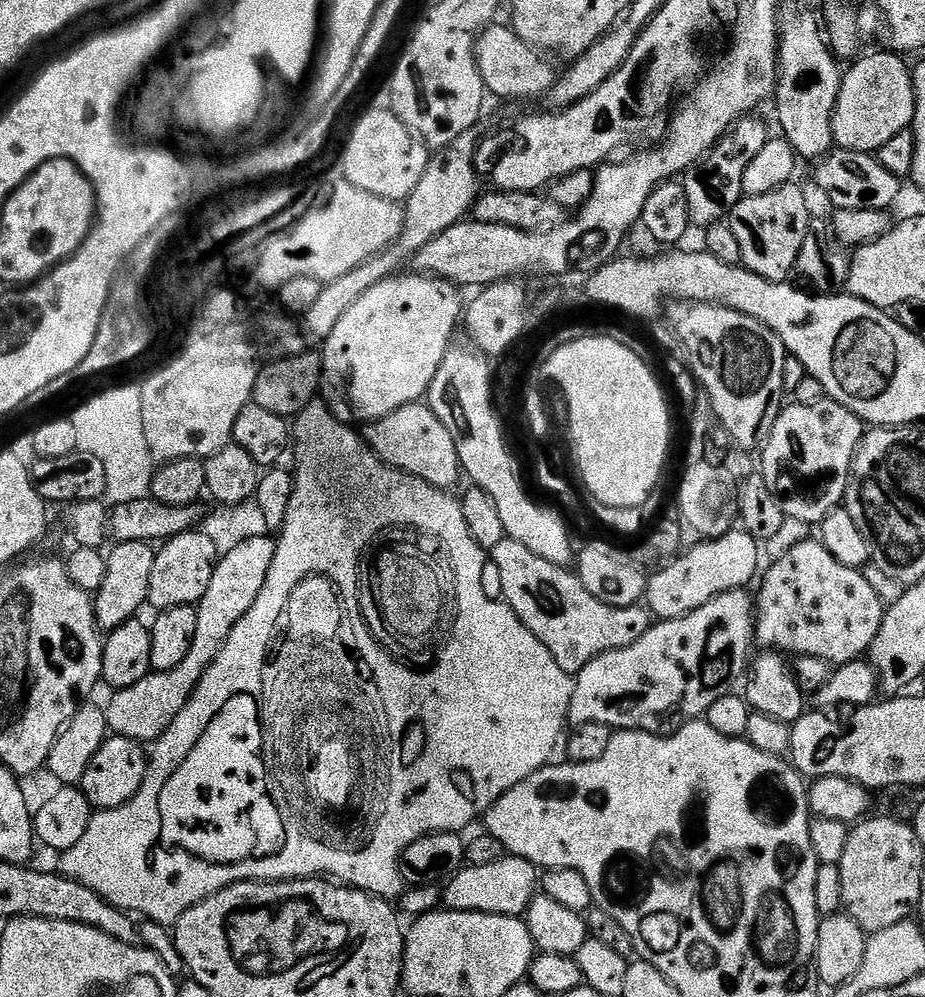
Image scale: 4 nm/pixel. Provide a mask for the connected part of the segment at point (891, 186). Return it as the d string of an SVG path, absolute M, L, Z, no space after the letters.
M845 148L821 156L816 168L816 184L824 191L833 209L888 210L900 196L901 177L890 174L870 152L851 152Z

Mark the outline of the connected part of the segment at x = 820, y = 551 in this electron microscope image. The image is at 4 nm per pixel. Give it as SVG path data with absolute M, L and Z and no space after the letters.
M819 539L800 540L793 548L788 548L772 565L763 573L762 579L759 581L760 593L754 596L754 617L755 617L755 635L754 640L761 649L775 650L781 654L789 654L793 657L797 656L813 656L814 658L822 658L826 663L833 666L839 666L850 662L851 660L861 659L867 653L868 647L874 642L874 638L878 638L878 630L882 626L882 618L886 611L886 605L878 598L878 594L874 594L874 586L870 586L870 582L866 582L863 571L850 566L842 566L842 562L838 562L838 558L834 558L834 554L830 554L830 550L826 550L826 546L820 543Z

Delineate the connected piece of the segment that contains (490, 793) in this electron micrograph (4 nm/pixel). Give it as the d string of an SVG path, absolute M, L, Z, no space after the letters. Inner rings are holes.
M320 398L312 400L310 406L306 406L294 417L290 428L294 452L296 448L292 501L284 527L278 532L274 562L270 562L272 576L268 578L258 598L254 598L254 606L250 606L250 610L242 614L238 626L230 630L226 646L222 646L218 658L210 662L206 674L202 674L202 682L198 682L186 706L182 706L182 714L178 714L178 718L174 718L174 722L170 722L168 729L151 745L146 778L138 794L134 794L130 802L117 808L93 811L90 826L86 826L86 834L82 834L82 839L75 846L70 846L70 850L59 853L60 875L94 890L94 894L101 896L107 904L121 908L123 912L135 914L137 917L145 916L145 921L154 924L172 926L182 918L182 914L186 914L186 910L202 902L207 896L212 896L232 884L242 884L245 880L279 882L301 878L335 878L347 887L359 888L370 896L379 896L381 900L389 902L395 901L406 891L400 873L400 855L404 853L406 846L410 846L410 842L418 842L418 838L431 832L463 833L464 828L470 827L475 820L477 823L488 808L498 802L502 794L506 794L506 790L518 786L518 782L530 778L530 774L545 767L553 759L551 756L556 752L556 743L559 740L561 743L569 727L570 698L574 698L576 685L573 673L562 670L562 666L554 662L554 654L550 654L550 650L546 650L546 646L542 646L542 642L538 642L538 638L534 638L534 634L530 634L530 630L522 626L518 614L514 614L514 610L510 610L510 606L504 603L503 599L491 600L488 597L488 592L484 589L484 564L486 568L490 556L482 550L482 546L478 546L478 542L474 542L474 534L470 534L470 526L466 526L466 517L462 515L459 499L455 495L452 497L451 491L435 488L430 486L430 482L422 482L422 478L408 476L405 472L397 472L396 469L383 464L365 444L363 435L356 433L355 436L352 430L349 425L340 421ZM389 524L417 524L428 534L439 534L442 548L452 552L450 578L454 580L452 590L458 594L460 621L451 628L452 637L445 644L447 651L444 652L442 660L432 660L432 648L441 644L440 632L449 629L448 608L452 608L452 604L448 604L446 574L430 572L430 578L424 582L428 586L424 588L418 588L416 582L410 582L408 590L404 582L404 588L400 586L394 590L406 590L406 594L398 598L392 596L392 600L388 600L388 588L355 588L357 555L375 529ZM284 618L286 628L282 632L282 638L277 638L280 628L274 626L284 626ZM292 626L296 632L306 634L306 638L300 640L300 646L312 648L310 654L306 654L306 662L302 664L296 662L296 658L300 656L300 652L296 650L270 650L271 645L275 648L286 648L286 644L290 642ZM348 648L367 648L369 654L364 660L358 658L358 654L332 654L332 650ZM365 665L372 671L372 685L369 688ZM371 836L372 841L361 852L351 852L350 849L344 848L344 840L349 840L352 844L364 844ZM288 840L297 840L300 848L288 848Z

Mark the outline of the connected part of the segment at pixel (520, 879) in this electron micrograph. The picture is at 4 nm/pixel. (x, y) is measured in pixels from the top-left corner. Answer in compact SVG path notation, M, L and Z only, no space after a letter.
M505 854L490 866L468 864L442 888L442 904L449 912L481 912L495 916L523 917L538 894L538 869L522 858Z

